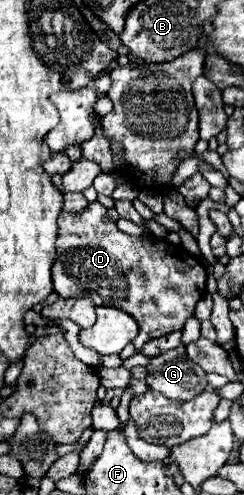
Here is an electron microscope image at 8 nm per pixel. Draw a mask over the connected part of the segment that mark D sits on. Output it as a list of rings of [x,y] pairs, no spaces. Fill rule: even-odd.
[[[94,201],[80,215],[60,213],[52,281],[60,297],[92,297],[96,305],[116,307],[134,317],[140,339],[132,343],[140,349],[150,339],[182,331],[186,319],[194,315],[194,307],[204,295],[206,267],[182,245],[172,245],[154,235],[136,237],[122,233],[116,223],[108,219],[106,209]]]

